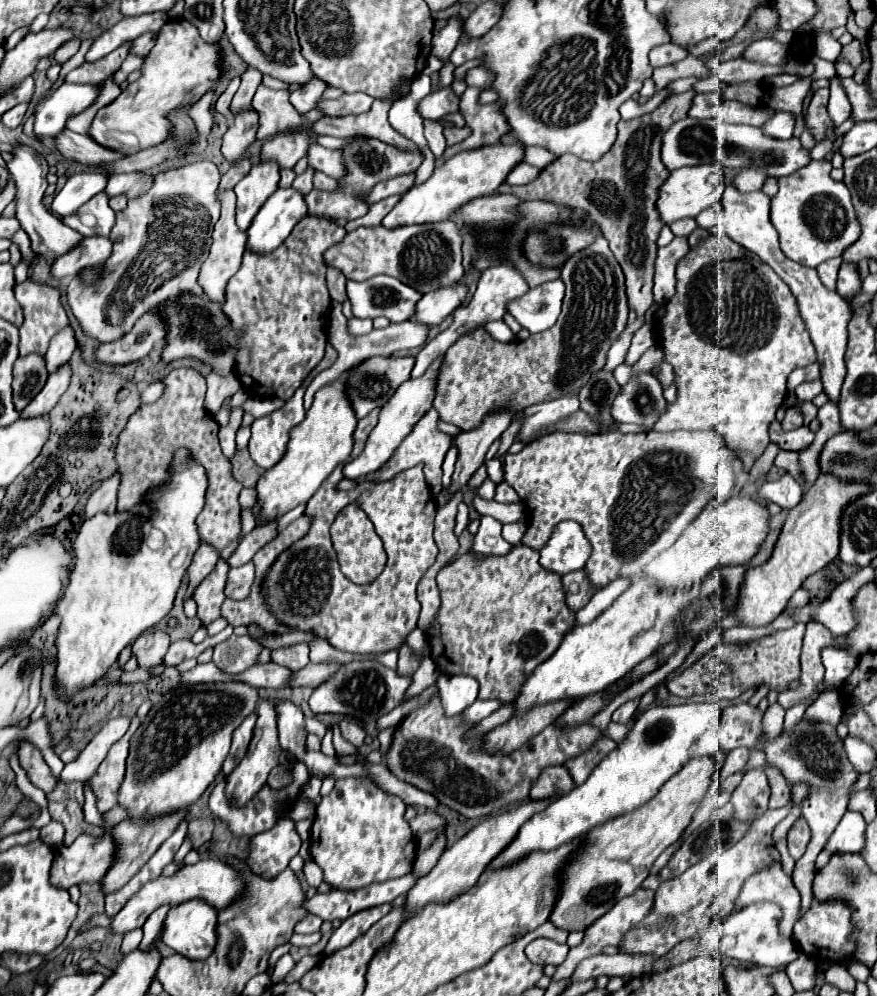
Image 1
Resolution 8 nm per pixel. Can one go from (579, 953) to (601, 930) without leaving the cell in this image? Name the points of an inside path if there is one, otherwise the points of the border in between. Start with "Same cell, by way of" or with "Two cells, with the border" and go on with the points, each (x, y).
Same cell, by way of (589, 942)

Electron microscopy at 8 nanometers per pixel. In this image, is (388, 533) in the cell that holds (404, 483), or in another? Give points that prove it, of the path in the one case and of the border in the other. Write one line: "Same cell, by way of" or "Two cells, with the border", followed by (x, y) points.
Same cell, by way of (408, 496)

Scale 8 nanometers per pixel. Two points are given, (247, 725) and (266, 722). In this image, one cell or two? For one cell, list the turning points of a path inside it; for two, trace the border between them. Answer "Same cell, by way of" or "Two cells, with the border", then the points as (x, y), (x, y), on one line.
Two cells, with the border (227, 776), (238, 766), (238, 763), (247, 753), (257, 721), (257, 713), (255, 712)

